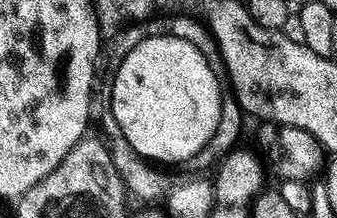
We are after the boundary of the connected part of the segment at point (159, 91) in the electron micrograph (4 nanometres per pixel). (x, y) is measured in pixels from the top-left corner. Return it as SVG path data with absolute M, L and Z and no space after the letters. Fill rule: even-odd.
M176 36L145 38L145 42L133 46L133 50L129 50L129 54L123 59L118 70L116 70L115 80L112 82L111 109L116 116L117 124L129 142L129 146L133 148L137 155L143 157L146 161L158 162L163 166L175 164L178 160L194 161L196 154L209 142L213 130L217 130L217 122L219 121L219 97L221 93L219 90L220 77L218 75L215 76L214 71L216 69L213 67L212 61L208 57L203 56L201 50L197 50L197 46L193 46Z

